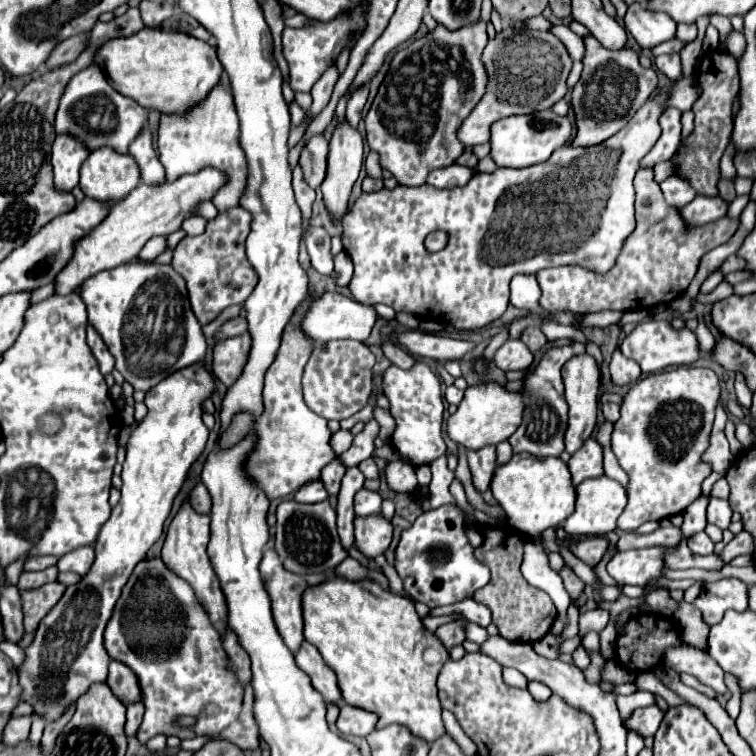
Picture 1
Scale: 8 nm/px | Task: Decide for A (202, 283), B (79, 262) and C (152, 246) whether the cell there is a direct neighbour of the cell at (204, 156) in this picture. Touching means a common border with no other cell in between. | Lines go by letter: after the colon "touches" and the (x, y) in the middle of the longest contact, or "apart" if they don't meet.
A: touches (229, 208)
B: touches (199, 170)
C: apart

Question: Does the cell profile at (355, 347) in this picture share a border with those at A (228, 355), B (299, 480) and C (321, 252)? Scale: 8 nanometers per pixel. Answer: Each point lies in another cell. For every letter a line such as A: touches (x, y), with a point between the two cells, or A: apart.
A: apart
B: touches (302, 390)
C: apart

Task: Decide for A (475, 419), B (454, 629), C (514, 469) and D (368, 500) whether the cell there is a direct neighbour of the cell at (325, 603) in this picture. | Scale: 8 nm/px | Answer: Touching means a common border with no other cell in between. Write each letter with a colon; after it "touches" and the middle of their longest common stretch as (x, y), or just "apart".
A: apart
B: touches (441, 641)
C: apart
D: apart

